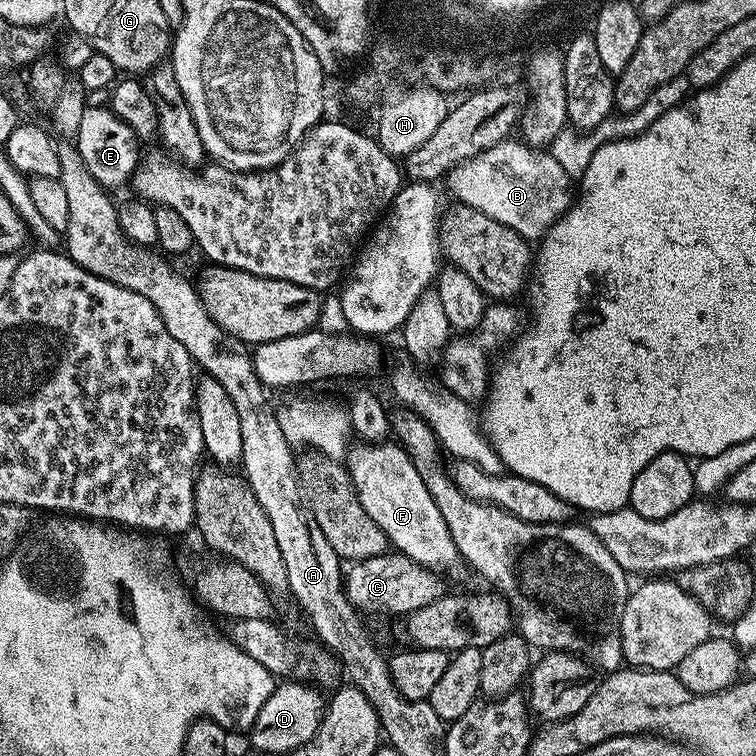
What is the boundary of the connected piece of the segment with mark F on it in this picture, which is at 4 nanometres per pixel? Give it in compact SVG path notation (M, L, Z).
M353 443L348 450L346 467L354 482L358 502L362 502L362 510L370 514L395 551L437 574L461 567L460 551L454 546L454 538L450 538L450 530L446 530L442 513L434 506L434 498L430 498L422 474L418 474L414 462L399 443Z

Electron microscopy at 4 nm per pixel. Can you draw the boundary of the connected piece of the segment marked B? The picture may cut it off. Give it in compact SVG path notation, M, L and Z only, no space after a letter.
M516 138L498 142L490 146L490 150L482 150L482 154L462 162L448 173L446 183L463 207L478 210L494 218L494 222L502 222L502 226L510 226L510 230L529 242L536 242L544 237L552 229L554 222L563 218L574 203L573 177L568 176L566 170L562 170L562 166L558 166L558 162L554 162L547 151L530 148Z

